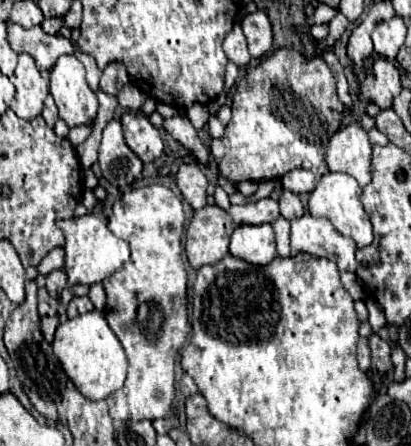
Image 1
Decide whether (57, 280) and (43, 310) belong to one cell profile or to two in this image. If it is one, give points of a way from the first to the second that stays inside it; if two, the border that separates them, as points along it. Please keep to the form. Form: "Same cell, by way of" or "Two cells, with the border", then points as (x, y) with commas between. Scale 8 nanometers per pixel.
Two cells, with the border (45, 286), (47, 288), (47, 291), (49, 291), (49, 295), (51, 295), (51, 297), (54, 297), (55, 299), (58, 299)

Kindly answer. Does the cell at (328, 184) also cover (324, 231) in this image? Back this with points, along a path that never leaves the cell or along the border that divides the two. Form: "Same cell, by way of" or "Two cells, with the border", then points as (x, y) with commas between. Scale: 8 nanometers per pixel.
Two cells, with the border (307, 211), (313, 217), (329, 219), (339, 233), (354, 239), (358, 249)

